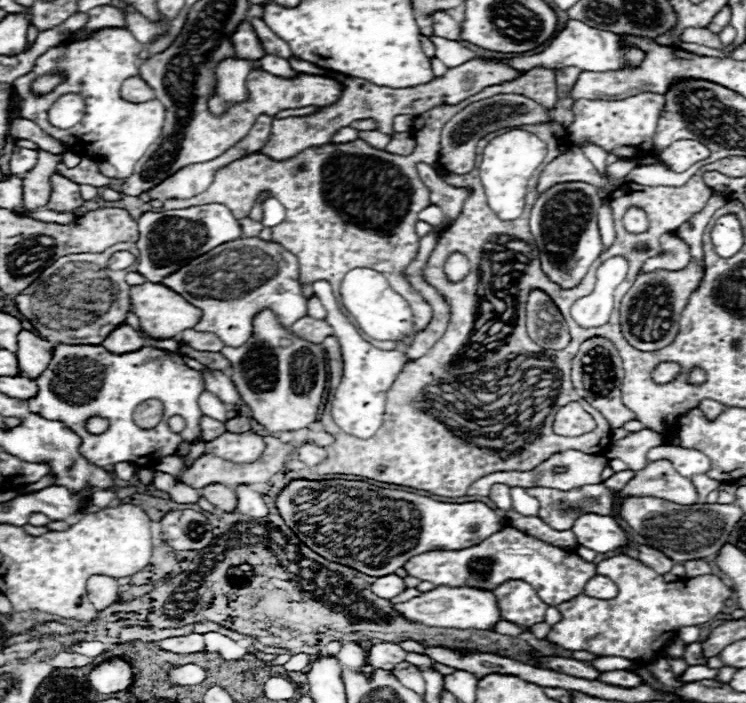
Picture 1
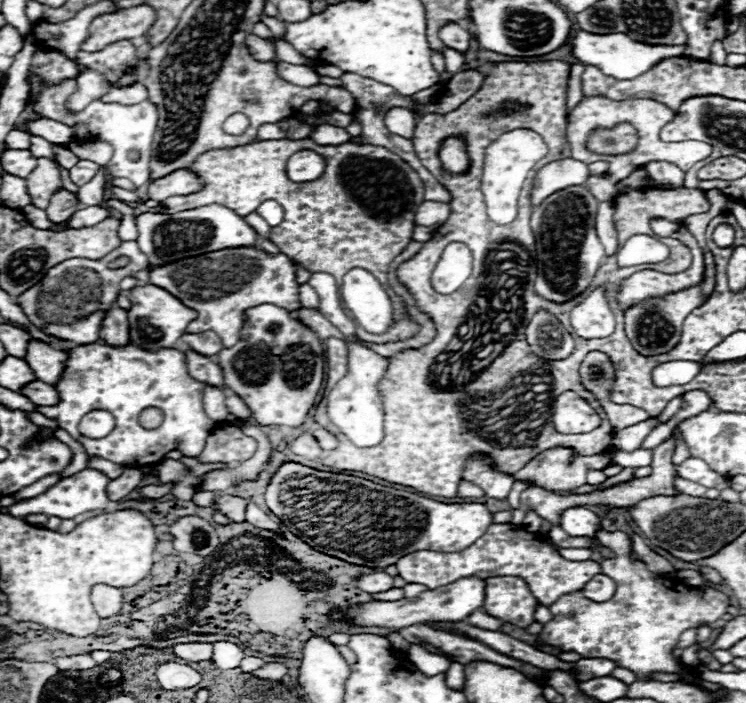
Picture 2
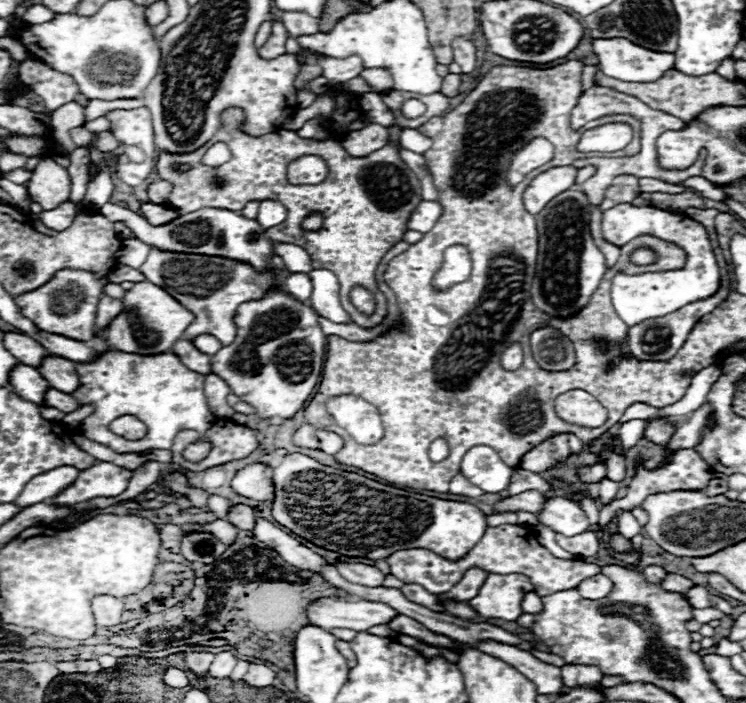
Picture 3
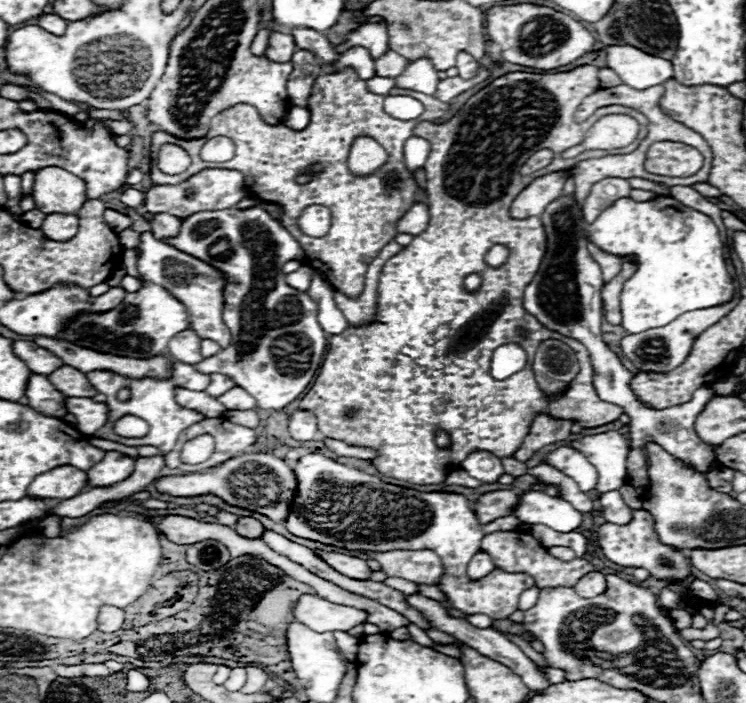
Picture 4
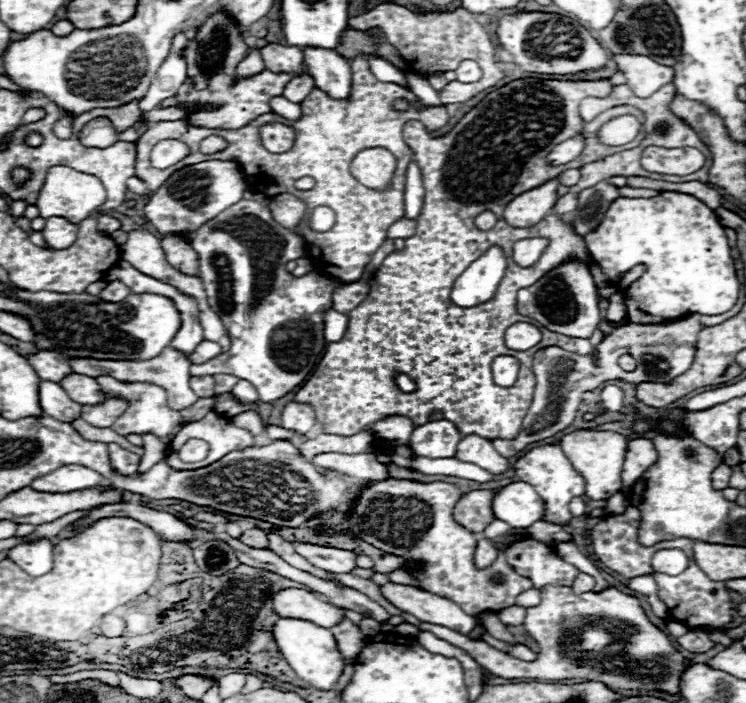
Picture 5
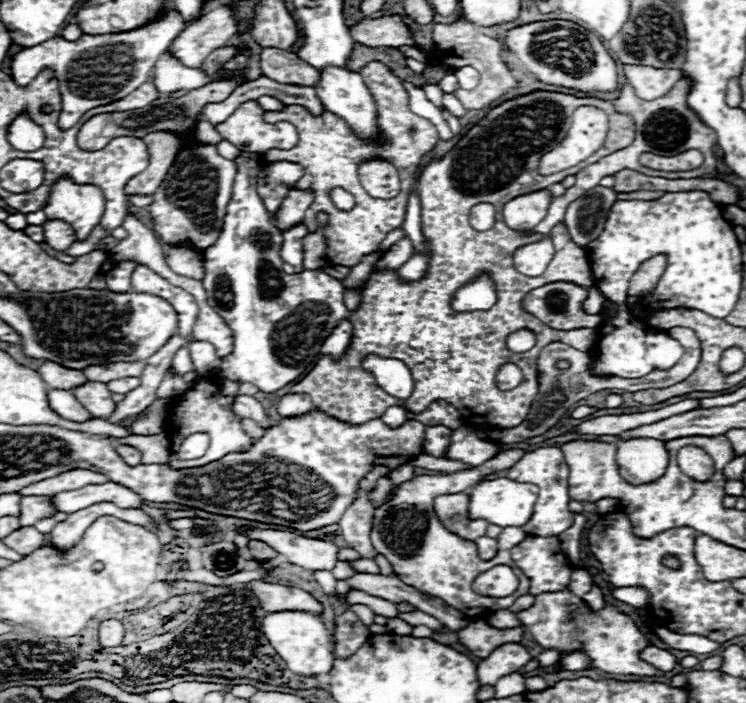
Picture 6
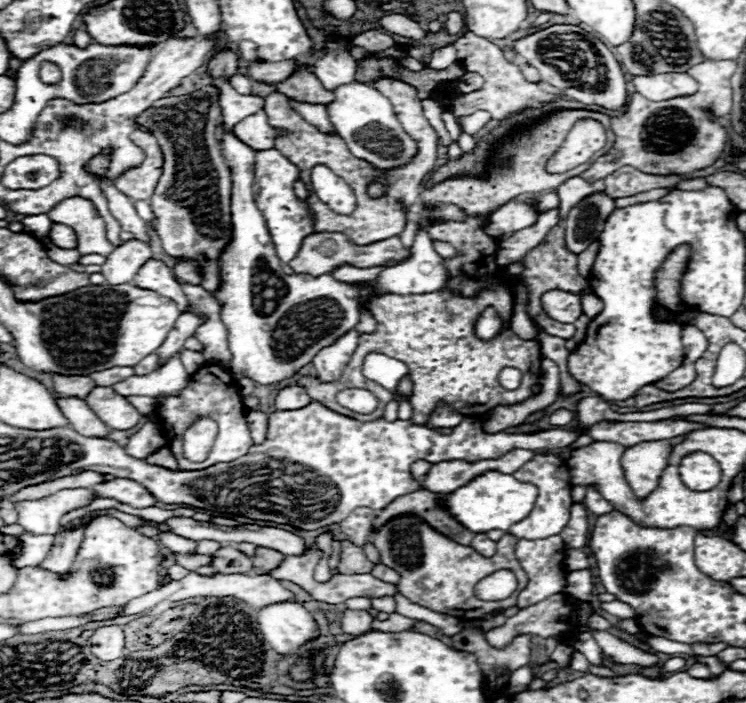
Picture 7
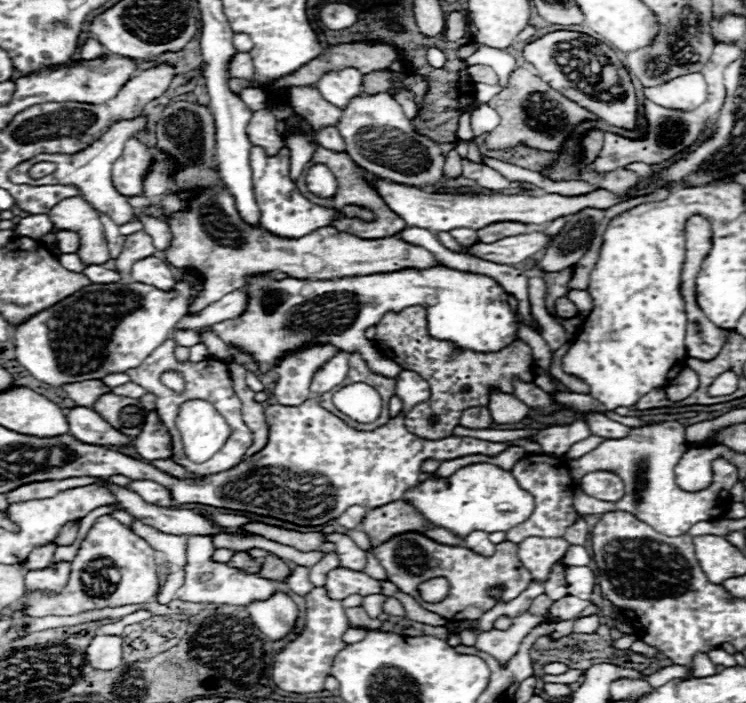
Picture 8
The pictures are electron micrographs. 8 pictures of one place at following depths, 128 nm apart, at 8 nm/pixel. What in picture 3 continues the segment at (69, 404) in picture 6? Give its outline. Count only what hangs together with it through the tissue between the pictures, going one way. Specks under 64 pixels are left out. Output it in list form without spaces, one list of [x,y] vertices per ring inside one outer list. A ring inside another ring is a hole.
[[[18,364],[12,370],[12,376],[8,378],[12,392],[16,392],[20,398],[32,402],[32,404],[44,404],[44,388],[50,388],[48,382],[40,376],[36,368],[28,368]]]

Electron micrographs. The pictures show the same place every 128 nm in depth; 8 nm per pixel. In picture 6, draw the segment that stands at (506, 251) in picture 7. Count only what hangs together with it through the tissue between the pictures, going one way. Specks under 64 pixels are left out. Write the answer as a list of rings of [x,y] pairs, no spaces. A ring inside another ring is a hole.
[[[682,78],[680,82],[676,82],[674,88],[672,88],[672,92],[668,92],[668,94],[656,98],[656,100],[640,100],[640,98],[634,94],[632,86],[630,86],[630,84],[624,84],[624,86],[620,88],[618,98],[614,100],[614,108],[616,108],[618,112],[624,112],[624,114],[634,116],[634,120],[636,120],[636,140],[634,140],[628,148],[618,150],[618,152],[612,152],[610,156],[604,156],[604,158],[600,158],[598,162],[594,162],[594,164],[586,166],[584,170],[580,170],[580,172],[576,174],[576,184],[574,184],[572,188],[568,188],[564,196],[558,196],[556,200],[550,202],[550,208],[548,208],[546,218],[544,218],[536,228],[532,228],[530,232],[548,234],[558,222],[564,220],[564,214],[566,214],[570,202],[574,202],[576,198],[580,198],[586,190],[598,186],[598,180],[602,180],[604,176],[612,176],[612,174],[616,174],[616,172],[620,172],[620,170],[624,170],[624,168],[636,170],[636,172],[642,172],[642,174],[648,174],[650,170],[644,168],[644,166],[638,162],[638,156],[640,156],[642,152],[654,152],[654,154],[662,154],[662,156],[674,156],[674,154],[684,152],[684,150],[688,150],[688,148],[696,148],[696,150],[700,150],[700,152],[704,154],[704,164],[702,164],[698,170],[690,170],[690,172],[686,172],[686,174],[662,174],[664,178],[668,178],[668,176],[678,176],[678,178],[702,178],[702,176],[714,172],[714,170],[716,170],[716,158],[714,158],[712,146],[716,144],[716,132],[714,132],[712,128],[708,128],[708,126],[688,108],[686,94],[688,94],[688,80],[686,80],[686,78]]]

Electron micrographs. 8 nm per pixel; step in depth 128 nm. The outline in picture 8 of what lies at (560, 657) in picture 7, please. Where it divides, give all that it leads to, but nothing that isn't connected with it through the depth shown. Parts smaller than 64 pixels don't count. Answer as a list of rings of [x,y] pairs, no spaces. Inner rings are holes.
[[[568,670],[568,672],[556,674],[556,676],[546,674],[542,680],[544,680],[544,682],[556,682],[556,684],[572,684],[572,682],[576,682],[582,674],[584,674],[582,670]]]

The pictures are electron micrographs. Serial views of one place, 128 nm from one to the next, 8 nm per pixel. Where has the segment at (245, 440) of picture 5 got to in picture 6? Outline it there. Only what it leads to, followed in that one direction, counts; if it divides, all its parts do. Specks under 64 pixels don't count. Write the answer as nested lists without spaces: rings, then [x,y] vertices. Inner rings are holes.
[[[202,378],[198,380],[186,394],[186,400],[182,404],[176,404],[170,408],[170,414],[168,414],[168,422],[166,422],[166,430],[170,434],[178,434],[178,436],[170,436],[170,458],[168,458],[168,464],[176,470],[180,468],[196,468],[196,466],[204,466],[202,460],[190,460],[190,462],[184,462],[176,456],[182,440],[190,434],[196,434],[196,432],[206,432],[210,434],[210,448],[206,452],[206,464],[214,462],[214,460],[220,460],[222,456],[230,454],[230,452],[246,452],[254,440],[248,438],[248,434],[240,428],[240,418],[232,414],[230,410],[230,404],[232,400],[228,396],[222,396],[220,394],[220,384],[210,380],[210,378]]]

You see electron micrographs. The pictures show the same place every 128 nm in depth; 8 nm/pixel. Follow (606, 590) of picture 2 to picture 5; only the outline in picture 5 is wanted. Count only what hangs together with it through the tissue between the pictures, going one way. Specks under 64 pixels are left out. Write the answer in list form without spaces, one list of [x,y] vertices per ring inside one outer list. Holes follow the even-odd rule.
[[[580,572],[580,574],[576,576],[576,582],[572,584],[572,590],[574,590],[576,594],[584,594],[584,592],[592,592],[592,590],[594,590],[594,586],[596,586],[594,578],[592,578],[590,574]]]

